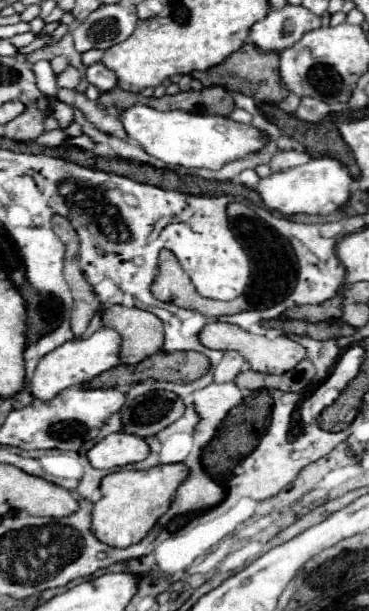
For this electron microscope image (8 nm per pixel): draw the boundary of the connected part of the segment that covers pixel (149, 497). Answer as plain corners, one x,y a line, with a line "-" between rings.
159,464
151,470
119,470
101,480
101,498
93,504
91,530
97,540
113,548
127,548
143,540
143,536
155,526
161,514
171,504
171,496
177,486
189,474
185,464

